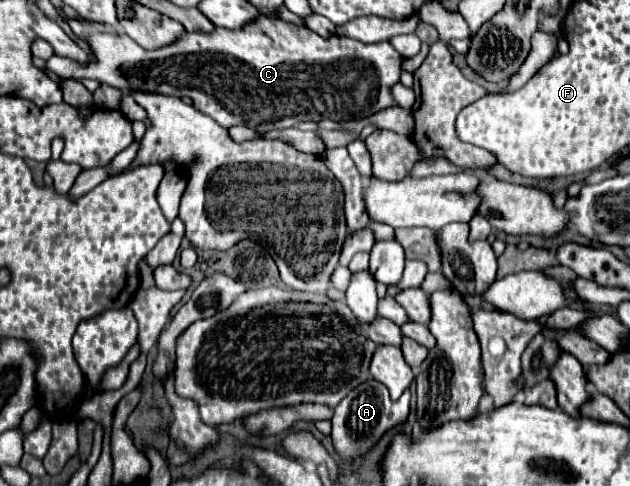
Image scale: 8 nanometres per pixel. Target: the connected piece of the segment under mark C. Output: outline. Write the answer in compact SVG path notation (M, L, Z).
M260 16L254 24L248 24L240 30L216 28L212 34L204 32L182 34L180 40L176 40L174 44L156 50L144 50L126 34L114 36L114 34L92 32L88 36L88 42L96 56L96 62L80 66L68 58L52 56L46 60L46 68L64 78L74 78L74 80L94 78L98 82L116 86L122 92L156 90L160 94L170 94L180 98L188 96L192 98L192 106L198 112L210 116L220 126L224 128L248 126L256 132L292 128L304 120L314 120L314 122L322 118L330 118L336 122L356 120L362 116L370 116L382 108L388 108L394 104L390 88L400 80L400 64L402 64L402 56L388 42L364 44L360 40L342 36L322 38L316 32L308 30L306 26L296 26L282 20L270 20L266 16Z

